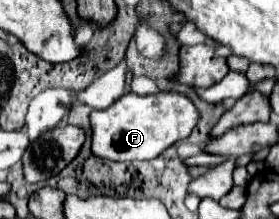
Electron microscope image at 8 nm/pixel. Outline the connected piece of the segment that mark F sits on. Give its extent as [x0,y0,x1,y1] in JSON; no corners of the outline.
[91,91,199,161]

